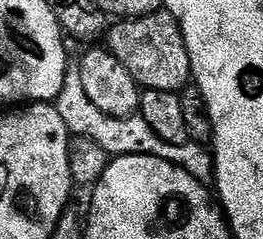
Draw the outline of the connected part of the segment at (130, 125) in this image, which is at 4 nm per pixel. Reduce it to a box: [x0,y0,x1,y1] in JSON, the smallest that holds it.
[54,68,215,183]

